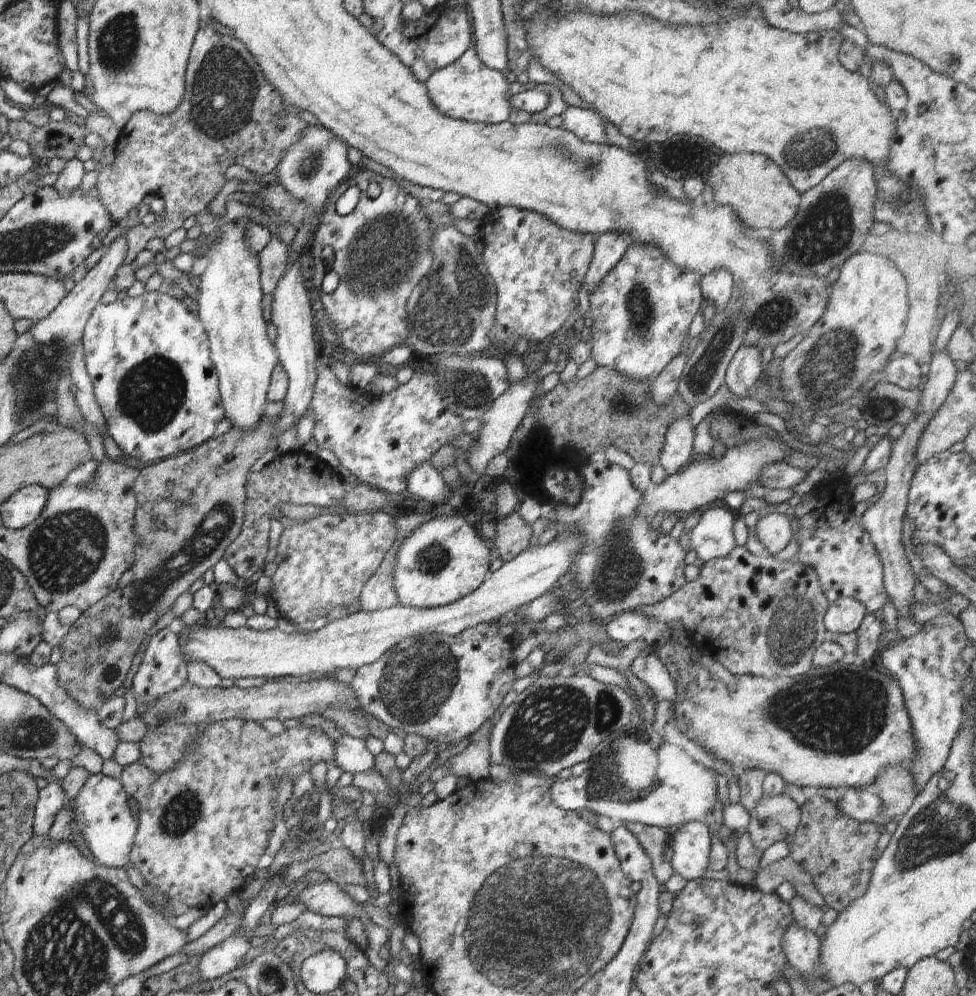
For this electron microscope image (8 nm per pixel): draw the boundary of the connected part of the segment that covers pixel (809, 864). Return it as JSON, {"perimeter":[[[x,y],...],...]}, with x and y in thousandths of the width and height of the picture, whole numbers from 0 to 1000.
{"perimeter":[[[836,797],[821,809],[821,824],[816,832],[814,846],[808,849],[809,858],[819,865],[830,879],[836,894],[843,900],[844,908],[857,916],[865,914],[877,901],[884,899],[889,892],[894,869],[903,858],[898,847],[903,837],[899,829],[891,825],[877,825],[863,819],[856,806]]]}

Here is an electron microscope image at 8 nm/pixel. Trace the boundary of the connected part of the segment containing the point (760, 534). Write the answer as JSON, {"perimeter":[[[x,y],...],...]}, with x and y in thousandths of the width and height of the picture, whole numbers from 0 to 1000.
{"perimeter":[[[786,514],[775,526],[774,538],[783,546],[787,556],[797,556],[814,540],[814,522],[805,516]]]}

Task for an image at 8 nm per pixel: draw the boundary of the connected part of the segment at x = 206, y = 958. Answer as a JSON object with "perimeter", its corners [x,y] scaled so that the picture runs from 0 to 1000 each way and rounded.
{"perimeter":[[[240,938],[212,954],[205,965],[200,966],[207,984],[228,981],[242,973],[256,951],[256,942],[253,943],[248,938]]]}

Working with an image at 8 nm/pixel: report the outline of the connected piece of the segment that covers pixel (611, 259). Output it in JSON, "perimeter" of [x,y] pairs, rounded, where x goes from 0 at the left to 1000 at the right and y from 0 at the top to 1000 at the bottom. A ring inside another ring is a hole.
{"perimeter":[[[639,232],[617,234],[610,238],[608,260],[598,283],[603,295],[609,291],[610,285],[615,283],[628,267],[631,267],[648,242],[647,237]]]}

